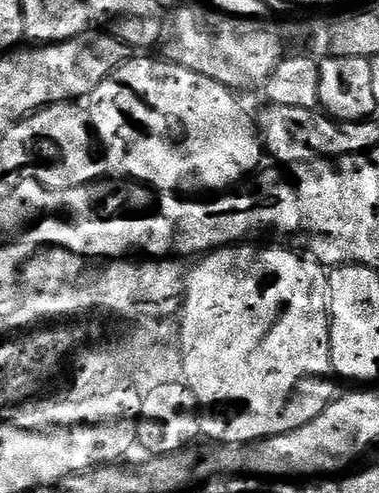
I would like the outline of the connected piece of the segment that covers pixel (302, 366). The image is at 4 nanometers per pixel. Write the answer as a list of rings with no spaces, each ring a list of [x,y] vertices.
[[[234,245],[210,251],[204,257],[198,258],[194,267],[188,268],[184,278],[183,298],[180,300],[179,311],[181,336],[179,354],[181,353],[181,375],[186,387],[191,389],[197,398],[200,408],[201,435],[204,438],[214,439],[217,445],[248,445],[259,439],[269,439],[273,435],[291,433],[307,421],[319,417],[323,409],[332,403],[335,398],[333,383],[333,362],[329,348],[329,277],[326,268],[312,257],[304,254],[296,255],[293,251],[284,251],[281,247],[249,247],[253,245]]]

